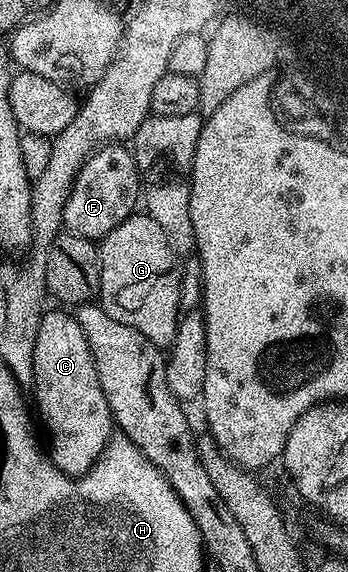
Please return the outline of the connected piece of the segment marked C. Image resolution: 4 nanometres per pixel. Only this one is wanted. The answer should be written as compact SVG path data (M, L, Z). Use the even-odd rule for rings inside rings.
M44 311L37 326L37 346L33 346L35 375L33 395L35 395L35 404L39 407L39 416L47 427L47 440L51 443L50 463L66 476L78 478L90 472L91 467L99 461L100 454L107 449L107 443L113 438L113 421L107 399L101 390L101 382L97 378L93 354L89 350L85 330L81 330L81 326L70 311L59 311L63 312Z

